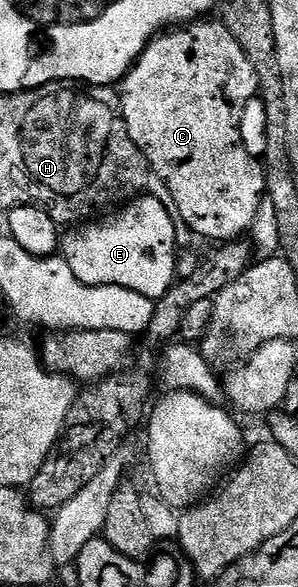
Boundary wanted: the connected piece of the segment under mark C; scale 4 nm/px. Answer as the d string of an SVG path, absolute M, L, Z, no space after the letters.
M195 21L190 25L183 25L178 29L171 29L166 33L156 35L147 44L147 48L140 53L138 61L131 66L127 76L118 84L117 94L119 97L119 110L123 112L123 120L127 126L129 137L133 141L133 145L137 145L139 152L146 157L150 174L162 181L169 189L169 193L173 193L173 201L175 202L174 214L181 220L182 226L188 227L200 240L230 241L246 236L250 232L254 218L257 217L258 206L261 205L265 198L267 190L268 172L256 156L254 159L243 148L243 135L239 132L239 118L243 115L243 106L254 95L256 98L259 91L259 79L255 76L253 65L241 49L241 45L234 39L233 34L229 33L229 29L226 28L225 24L221 21L215 21L215 23L203 22Z

